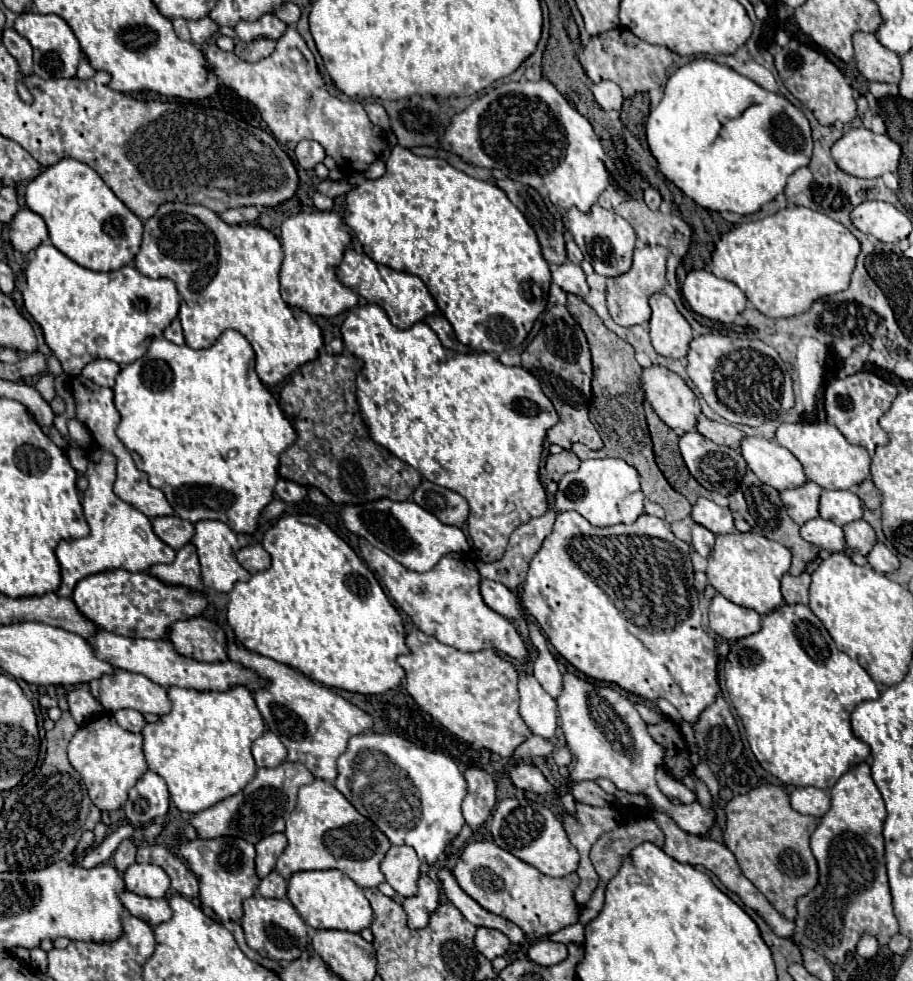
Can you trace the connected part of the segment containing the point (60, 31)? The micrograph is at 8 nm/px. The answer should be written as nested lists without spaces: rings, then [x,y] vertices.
[[[26,12],[20,14],[14,22],[14,28],[18,34],[22,34],[34,48],[34,74],[40,78],[70,78],[76,76],[76,66],[80,60],[80,42],[74,36],[72,28],[66,24],[64,18],[56,14],[36,14],[36,12]]]

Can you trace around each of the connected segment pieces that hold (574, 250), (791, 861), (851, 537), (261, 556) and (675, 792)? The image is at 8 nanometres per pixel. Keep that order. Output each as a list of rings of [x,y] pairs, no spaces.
[[[566,232],[564,234],[564,238],[566,238],[566,250],[568,250],[568,260],[570,262],[574,262],[574,264],[580,264],[582,260],[584,260],[584,256],[582,256],[582,252],[580,252],[580,248],[574,244],[574,240],[570,238],[570,234]]]
[[[760,784],[726,804],[724,844],[736,856],[744,876],[786,920],[794,920],[796,900],[810,892],[818,882],[818,866],[808,844],[818,822],[820,818],[816,816],[798,814],[790,806],[790,796],[774,784]]]
[[[856,520],[844,526],[844,536],[846,536],[846,544],[850,546],[852,552],[856,554],[868,554],[870,548],[876,542],[876,534],[872,530],[872,526],[864,520]]]
[[[256,542],[256,544],[248,544],[244,548],[240,548],[240,552],[236,554],[238,562],[250,572],[264,572],[270,568],[270,554]]]
[[[662,766],[656,770],[656,782],[658,782],[658,788],[668,798],[678,798],[682,802],[694,802],[696,800],[696,794],[692,790],[688,790],[682,782],[670,778],[670,774],[666,774],[666,770],[662,770]]]

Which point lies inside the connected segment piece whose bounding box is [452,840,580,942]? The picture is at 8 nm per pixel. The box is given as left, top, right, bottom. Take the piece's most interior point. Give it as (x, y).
(539, 905)

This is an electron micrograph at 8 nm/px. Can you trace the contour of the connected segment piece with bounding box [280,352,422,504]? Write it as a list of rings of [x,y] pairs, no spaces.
[[[322,352],[316,360],[302,364],[290,376],[290,380],[280,392],[280,406],[284,414],[290,420],[294,420],[298,440],[290,448],[286,448],[280,456],[280,478],[292,480],[302,486],[316,486],[336,504],[358,504],[378,498],[408,500],[422,478],[410,464],[398,460],[392,452],[388,452],[386,448],[382,448],[372,440],[356,402],[358,364],[360,360],[352,354]]]

